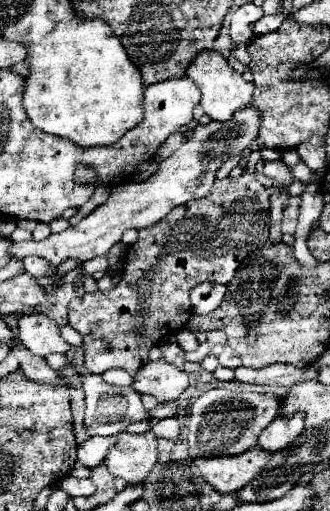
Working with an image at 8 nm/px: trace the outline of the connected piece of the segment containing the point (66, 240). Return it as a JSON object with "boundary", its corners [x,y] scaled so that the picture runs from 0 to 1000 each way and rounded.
{"boundary":[[[752,205],[752,213],[727,213],[727,221],[703,229],[703,237],[679,237],[679,241],[636,237],[630,245],[600,245],[588,252],[588,264],[539,295],[503,307],[461,346],[424,358],[394,354],[339,366],[327,393],[291,405],[230,444],[206,444],[200,452],[152,460],[133,472],[48,476],[48,491],[61,491],[61,503],[121,499],[152,511],[158,526],[145,538],[158,544],[167,542],[173,523],[200,507],[267,511],[297,499],[315,499],[339,479],[364,472],[382,448],[455,444],[479,436],[491,425],[503,425],[527,405],[624,386],[642,370],[655,331],[703,303],[733,299],[745,288],[758,288],[764,276],[782,272],[782,252],[788,252],[788,217],[770,205]]]}

